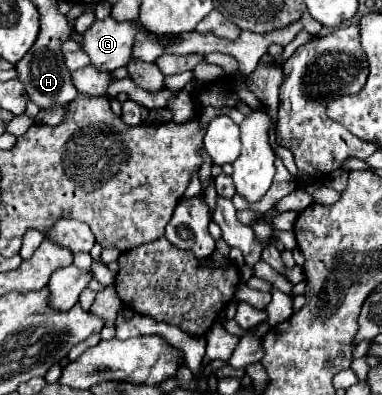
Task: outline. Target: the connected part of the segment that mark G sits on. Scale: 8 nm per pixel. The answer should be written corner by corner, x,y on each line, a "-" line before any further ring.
112,17
94,21
94,25
82,35
82,51
90,57
90,65
98,71
114,71
124,67
132,55
132,41
138,33
138,25
132,21
118,23

